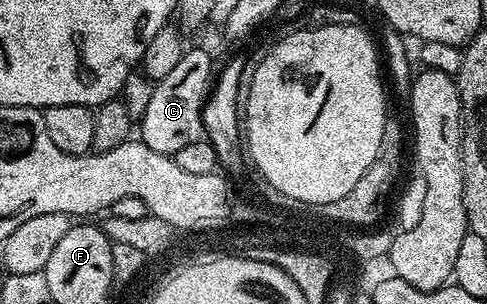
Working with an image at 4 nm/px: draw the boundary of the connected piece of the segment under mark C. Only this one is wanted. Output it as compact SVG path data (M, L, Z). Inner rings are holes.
M186 48L183 59L179 59L167 79L156 82L153 86L151 103L139 122L139 139L151 151L175 155L187 143L202 140L205 124L201 113L205 110L205 98L211 92L211 82L215 77L213 57L205 49Z

